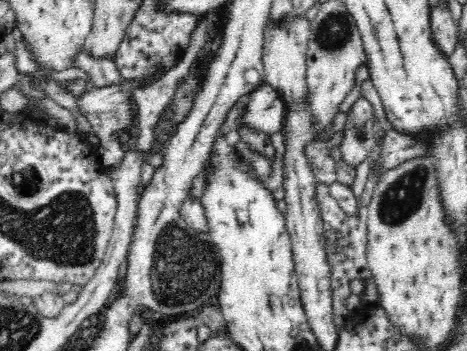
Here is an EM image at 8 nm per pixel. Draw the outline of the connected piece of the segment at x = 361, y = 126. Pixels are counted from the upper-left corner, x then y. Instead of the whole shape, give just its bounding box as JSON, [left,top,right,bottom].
[338,96,374,167]

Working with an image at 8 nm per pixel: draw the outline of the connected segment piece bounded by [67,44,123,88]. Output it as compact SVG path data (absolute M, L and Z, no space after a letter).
M84 44L67 62L67 68L83 70L89 76L93 88L119 83L123 79L114 59L110 59L106 55L103 57L102 55L92 55Z

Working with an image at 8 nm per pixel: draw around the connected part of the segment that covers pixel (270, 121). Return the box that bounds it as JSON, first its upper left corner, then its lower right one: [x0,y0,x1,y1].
[240,83,289,135]

